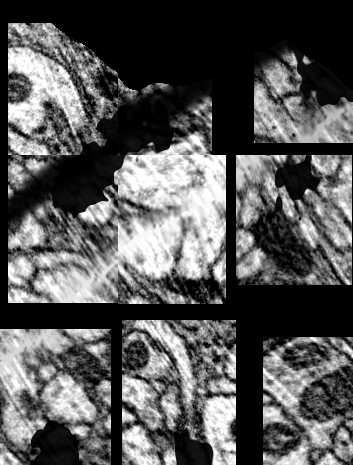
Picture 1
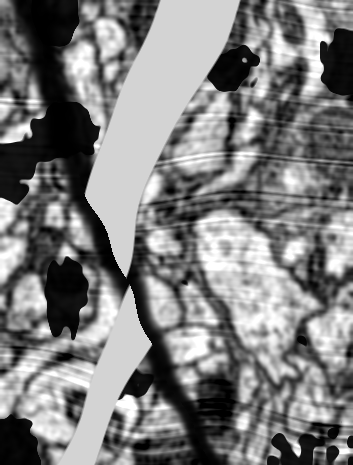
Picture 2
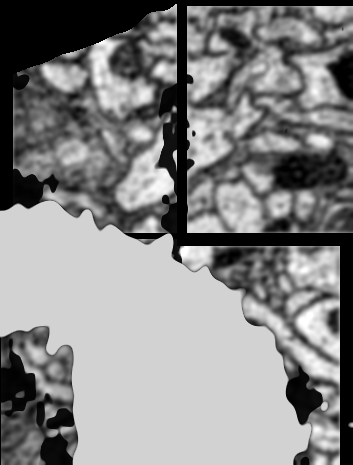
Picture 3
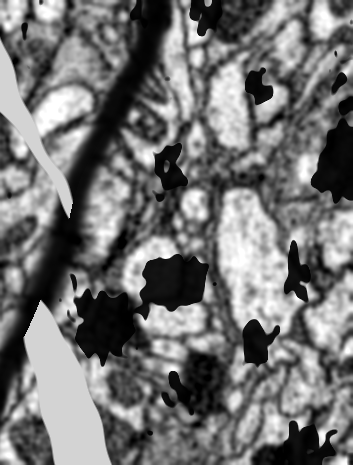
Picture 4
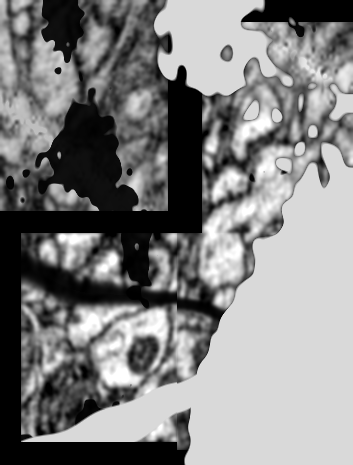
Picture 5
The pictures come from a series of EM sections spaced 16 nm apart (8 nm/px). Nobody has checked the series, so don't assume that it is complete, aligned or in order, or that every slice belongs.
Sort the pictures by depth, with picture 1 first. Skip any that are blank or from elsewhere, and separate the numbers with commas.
1, 2, 3, 4, 5

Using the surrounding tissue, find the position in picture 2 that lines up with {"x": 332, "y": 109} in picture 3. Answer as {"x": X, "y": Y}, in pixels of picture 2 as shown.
{"x": 266, "y": 448}

